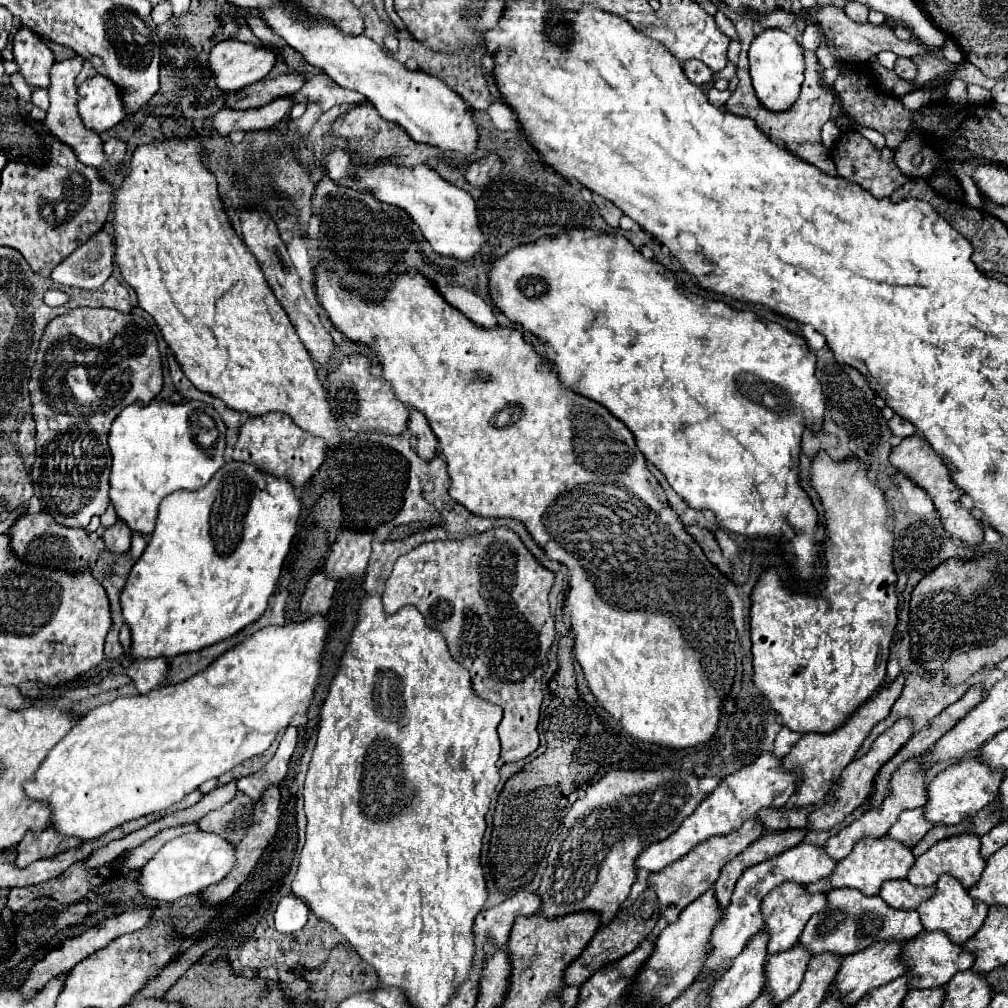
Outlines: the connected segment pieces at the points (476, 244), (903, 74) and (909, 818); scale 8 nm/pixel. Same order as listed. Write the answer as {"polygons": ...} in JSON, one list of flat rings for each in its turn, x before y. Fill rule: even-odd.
{"polygons":[[[337,148,337,150,331,150,331,154,327,156,325,170,339,184,345,184,345,186,357,188,357,190,361,190,361,188,371,190,381,202,405,208,405,212,413,218,413,222,417,222,423,236,429,240,431,248,441,256,455,258,461,262,473,262,475,256,479,254,479,250,483,248,483,244,487,242,485,234,479,228,477,206,475,206,475,200,471,198,471,194,453,186,451,182,443,180,427,164,421,164,415,168,401,168,401,166,393,166,389,162,385,162,385,164,379,162,375,168,369,168,369,170,355,168,355,166,351,166,347,150]],[[897,58,895,62,895,74,903,80,913,80,915,74,917,74,917,68,915,64,909,60,909,58]],[[913,808,901,812,897,822,889,828,887,836,901,842,903,846,913,848,929,832,929,828,931,826,923,818,923,808]]]}

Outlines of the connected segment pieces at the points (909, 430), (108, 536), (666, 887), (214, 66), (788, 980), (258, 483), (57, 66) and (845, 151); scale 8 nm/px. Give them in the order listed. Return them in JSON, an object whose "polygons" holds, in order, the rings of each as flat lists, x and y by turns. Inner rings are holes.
{"polygons":[[[893,416,893,418,889,420,889,428,891,428,891,432,893,432,895,436,899,436,899,438,909,438,909,436,915,434,915,428,911,426,911,422,907,422,907,420,901,418,901,416]],[[119,520,111,528,105,530,103,540,105,540,107,548,117,552,117,554,129,552,129,546,131,546,131,528,123,520]],[[749,820,749,822,745,822,745,826,741,826,741,830,733,832,733,834,727,834,727,836,721,836,721,838,711,838,709,842,693,848,677,864,667,866,661,874,651,874,649,880,647,880,647,886,657,892,657,898,659,898,659,914,667,920,667,924,675,922,685,906,689,906,701,894,705,894,707,890,711,890,713,884,719,878,721,868,729,860,733,860,739,852,743,852,751,842,755,842,759,836,763,836,761,826,757,826,757,822,753,822,753,820]],[[233,38,215,44,207,56,207,64,209,64,209,70,213,74,215,86,225,94,239,92,241,88,263,80,271,72,271,68,275,66,275,62,277,62,277,54,271,52,267,46,255,46,255,44,239,42]],[[795,944,791,950,775,954,767,960,763,992,771,996,775,1006,799,990,809,958,811,954,803,946]],[[229,460,225,462,215,476,209,480,207,486,203,486,197,492,189,492,189,490,177,490,173,494,169,494,161,506,159,506,159,516,157,516,157,526,153,530,153,534,149,536,147,548,141,554,141,558,135,562,135,566,131,568,131,574,127,578,127,584,121,592,121,608,123,608,123,618,131,628,131,636,133,636,133,648,131,654,133,658,157,658,157,656,167,656,173,658,181,652,195,652,199,648,205,648,209,644,221,642,231,638,233,634,237,634,239,630,243,630,247,624,253,624,265,610,269,604,269,598,275,590,277,578,281,574,281,566,285,556,289,554,291,548,291,540,297,532,297,520,301,514,301,500,295,494,295,486,289,482,289,478,283,476,273,476,263,472,261,468,257,468,255,464,249,462,235,462]],[[79,56,73,58,73,60,61,60,61,62,53,64,53,68,51,68,51,84,49,84,51,106,49,106,47,116,45,116,45,126,61,142,65,142,67,146,71,146,81,162,85,162,87,166,93,166,93,168,101,170,103,164,105,164,103,140,99,138,97,132,93,132,87,126,83,126,83,120,81,120,79,112,77,112,77,86,75,86,75,78,77,78,77,74,81,70,81,64,83,64,83,58,79,58]],[[851,132,847,136,843,136,835,148,833,148,833,160,837,164,837,174,845,180,857,182,861,186,867,186,865,190,869,190,871,194,875,194,875,198,889,198,891,192,895,192,899,186,903,186,907,182,907,176,899,170,893,162,893,150,891,148,883,148,881,152,867,140,863,138,859,132],[897,176,899,176,899,184,897,184]]]}

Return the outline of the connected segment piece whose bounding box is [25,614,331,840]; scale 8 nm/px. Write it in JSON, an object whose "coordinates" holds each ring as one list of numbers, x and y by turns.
{"coordinates":[[321,614,305,618,303,622,267,626,185,682,167,684,133,698,117,698,89,710,71,732,53,746,37,778,25,784,25,792,33,800,51,804,51,822,57,832,83,840,99,838,129,820,167,810,209,778,217,778,243,760,263,754,295,716,307,714,319,682,329,628,331,622]]}

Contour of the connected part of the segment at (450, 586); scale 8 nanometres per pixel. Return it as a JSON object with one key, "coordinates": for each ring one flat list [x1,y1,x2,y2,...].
{"coordinates":[[497,528,461,540,437,540,421,544,409,554,397,558,393,572,385,582,385,612,395,614,407,604,415,606,423,614,427,626,443,634,449,654,469,670,473,692,485,702,499,704,503,708,499,740,501,762,507,764,527,758,539,746,537,722,543,702,541,676,547,650,555,638,555,624,547,602,553,580,555,576,535,560,515,532,509,528]]}

